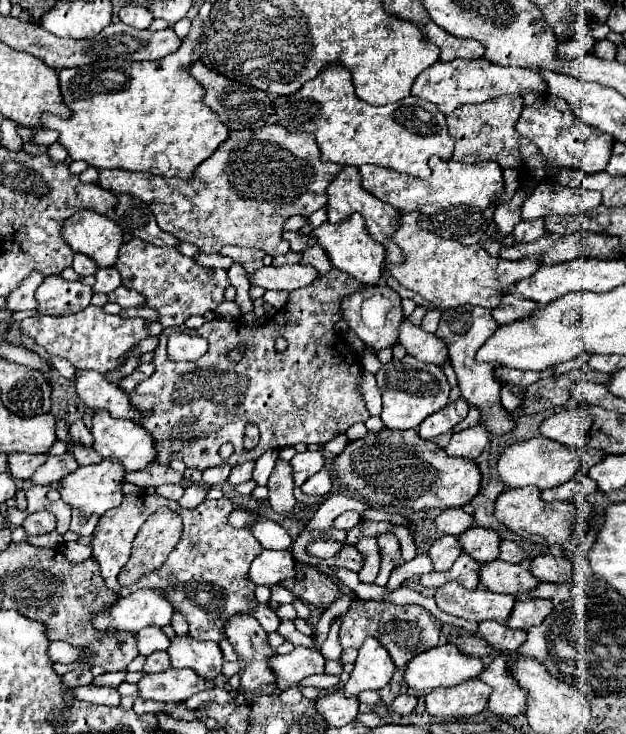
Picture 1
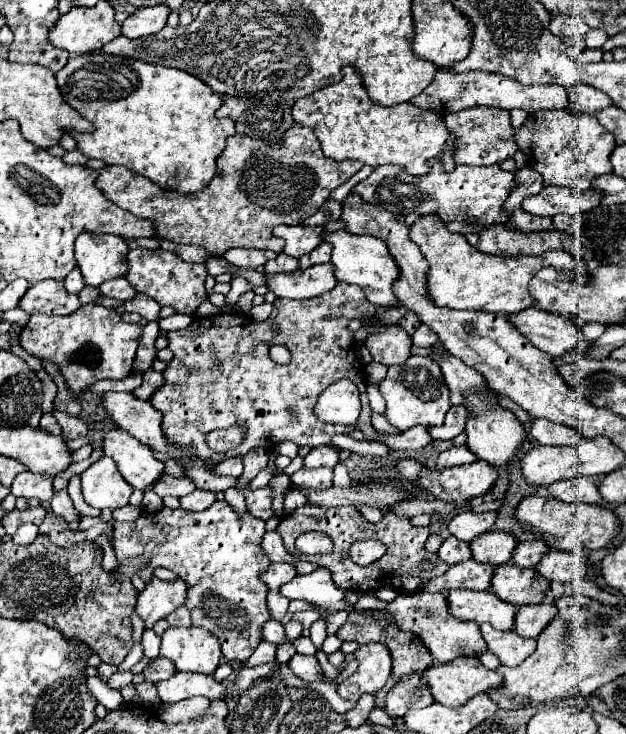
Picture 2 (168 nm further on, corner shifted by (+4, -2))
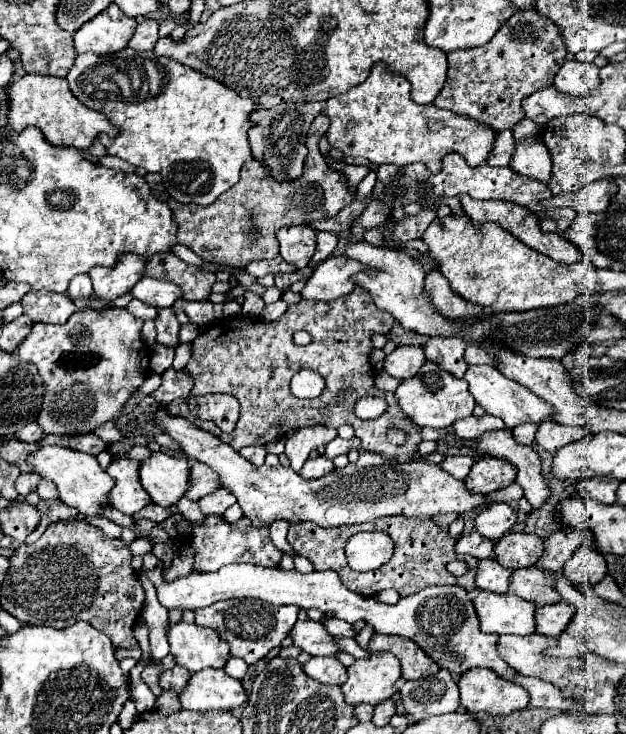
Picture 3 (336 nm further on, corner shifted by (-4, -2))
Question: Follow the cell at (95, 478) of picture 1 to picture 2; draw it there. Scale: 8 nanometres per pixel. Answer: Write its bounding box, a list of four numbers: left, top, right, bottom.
[82,456,134,508]

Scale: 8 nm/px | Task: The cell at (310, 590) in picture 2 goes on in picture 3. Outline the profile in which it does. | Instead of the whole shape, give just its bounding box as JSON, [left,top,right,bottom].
[146,564,516,680]

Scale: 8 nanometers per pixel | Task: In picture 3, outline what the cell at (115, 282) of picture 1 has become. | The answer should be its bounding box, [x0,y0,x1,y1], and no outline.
[132,276,182,308]

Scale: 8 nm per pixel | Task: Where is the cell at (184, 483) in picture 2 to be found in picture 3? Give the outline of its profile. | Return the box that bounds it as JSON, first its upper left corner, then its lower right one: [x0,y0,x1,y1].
[186,462,220,502]

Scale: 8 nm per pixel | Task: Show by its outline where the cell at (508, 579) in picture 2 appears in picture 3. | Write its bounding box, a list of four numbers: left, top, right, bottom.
[510,566,562,606]

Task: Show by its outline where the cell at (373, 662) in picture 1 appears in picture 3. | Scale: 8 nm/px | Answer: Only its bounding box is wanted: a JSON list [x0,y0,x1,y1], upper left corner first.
[342,654,400,706]

